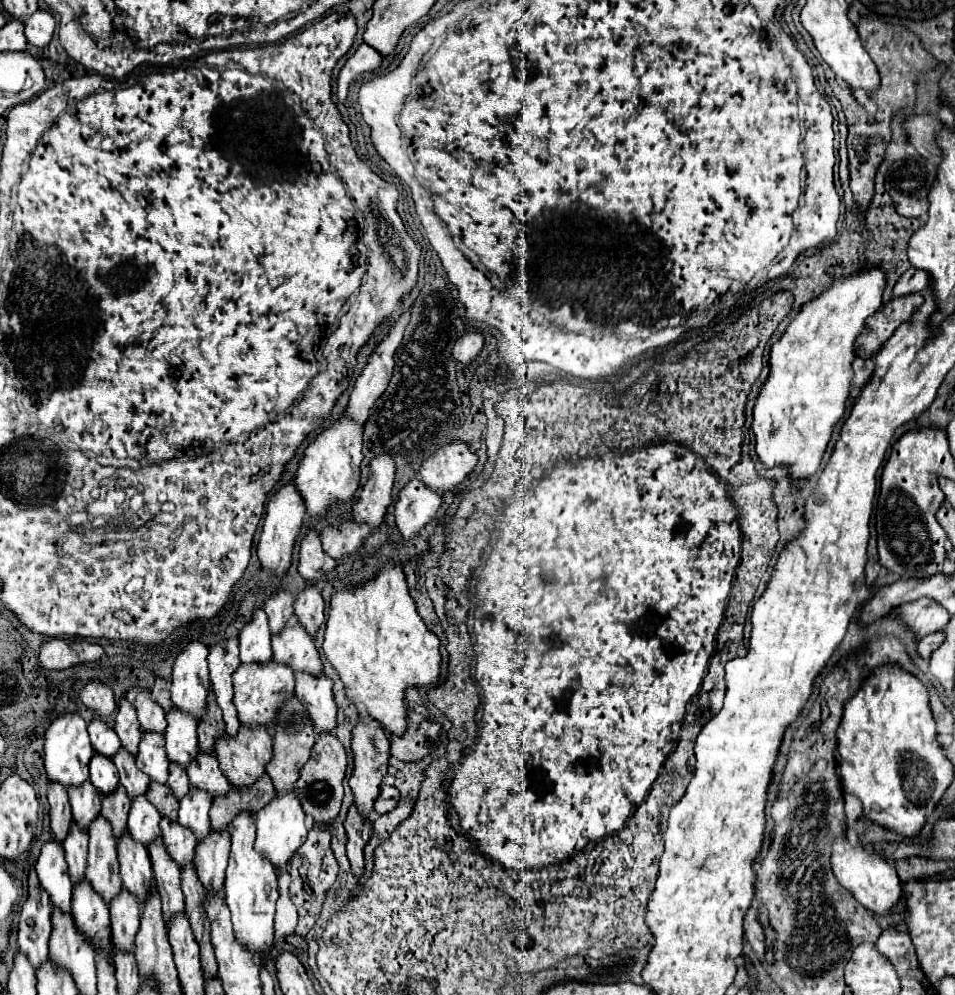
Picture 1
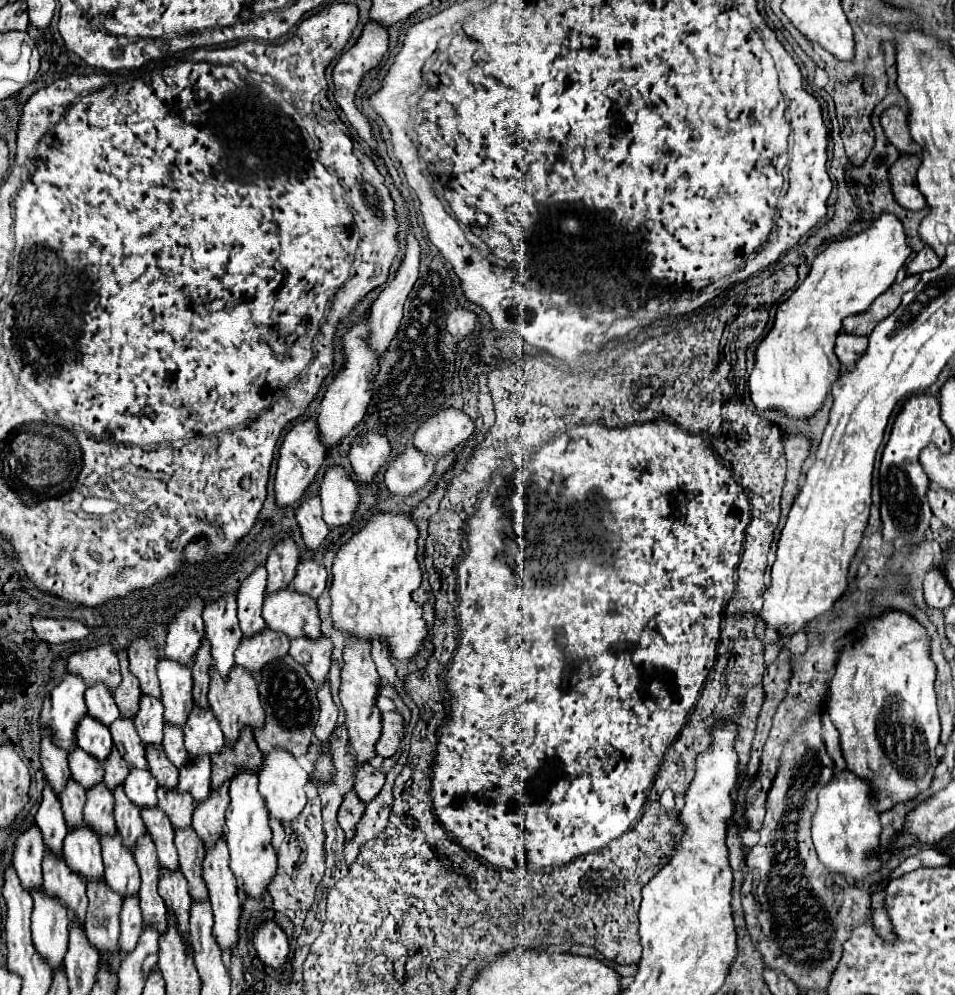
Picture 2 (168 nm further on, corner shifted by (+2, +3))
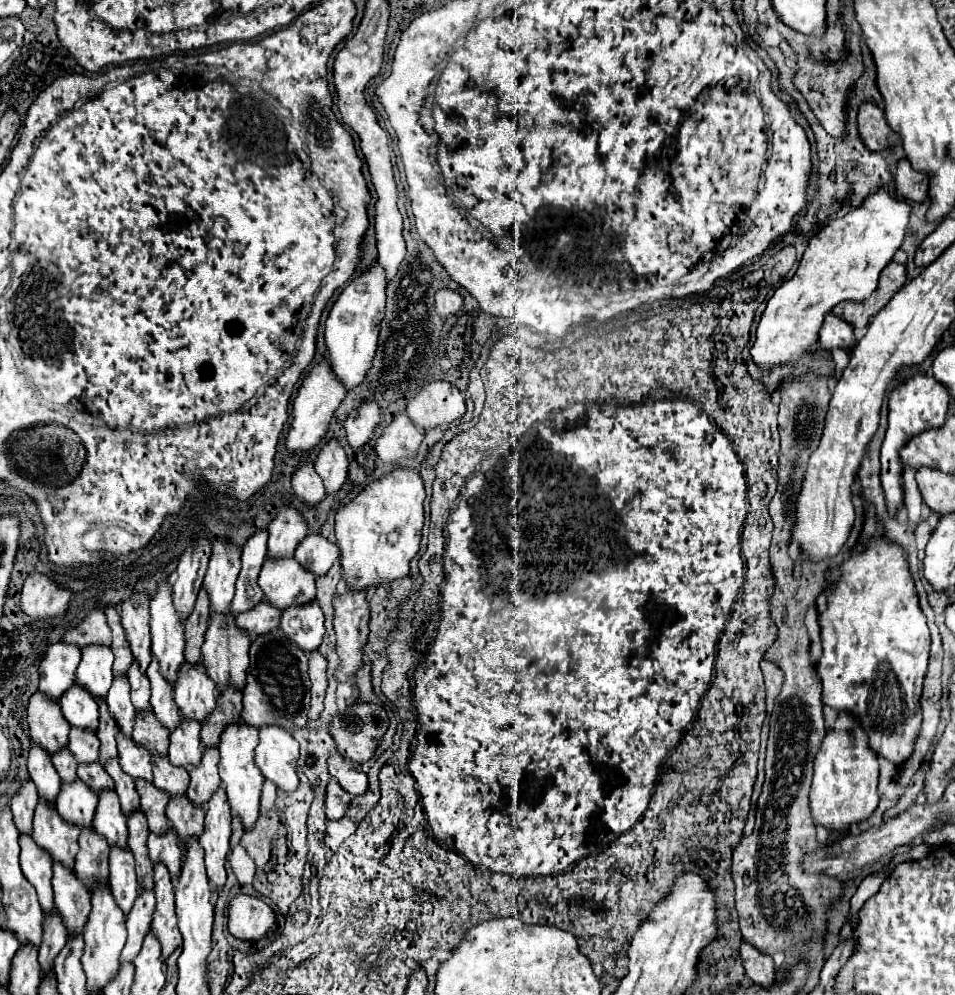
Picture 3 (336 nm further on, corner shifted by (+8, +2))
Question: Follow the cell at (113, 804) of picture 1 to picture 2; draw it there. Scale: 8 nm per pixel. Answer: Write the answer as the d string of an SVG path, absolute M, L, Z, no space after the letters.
M112 746L112 752L110 752L110 756L108 756L108 760L104 762L104 770L106 770L106 774L104 774L104 784L110 788L110 790L114 790L118 784L122 784L124 782L124 778L128 776L128 764L124 764L124 758L120 756L120 752L118 752L118 748L116 746Z

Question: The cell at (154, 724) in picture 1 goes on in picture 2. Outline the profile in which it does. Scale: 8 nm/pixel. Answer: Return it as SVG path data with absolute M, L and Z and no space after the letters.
M138 636L132 640L132 644L126 652L130 658L130 670L140 680L140 690L144 694L160 696L160 682L156 676L158 648L154 644L150 644L150 638Z

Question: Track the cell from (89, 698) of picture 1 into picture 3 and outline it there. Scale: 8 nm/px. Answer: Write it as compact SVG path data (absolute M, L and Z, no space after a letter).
M94 609L76 629L68 629L62 637L64 643L72 643L78 649L84 649L88 645L112 645L112 633L106 623L106 615L98 609Z

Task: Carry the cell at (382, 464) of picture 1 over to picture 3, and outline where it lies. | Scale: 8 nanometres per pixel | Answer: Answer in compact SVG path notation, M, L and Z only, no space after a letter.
M374 403L360 405L356 411L352 411L344 423L346 439L352 449L362 449L374 435L378 423L380 423L380 409Z

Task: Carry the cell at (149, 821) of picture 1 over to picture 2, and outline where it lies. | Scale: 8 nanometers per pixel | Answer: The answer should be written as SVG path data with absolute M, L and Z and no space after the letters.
M130 768L130 774L126 776L124 780L124 790L126 790L126 796L140 808L144 806L156 806L156 778L152 776L152 772L144 770L136 770L136 768Z

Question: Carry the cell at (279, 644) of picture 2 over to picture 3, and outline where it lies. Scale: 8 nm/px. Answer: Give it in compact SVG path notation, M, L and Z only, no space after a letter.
M260 601L250 613L242 613L242 617L236 617L236 627L246 631L252 639L264 633L274 631L280 625L280 615L278 609L270 609L266 601Z

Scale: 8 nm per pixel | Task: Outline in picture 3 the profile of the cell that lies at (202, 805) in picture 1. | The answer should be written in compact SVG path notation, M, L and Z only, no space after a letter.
M182 721L182 725L170 735L168 759L174 767L192 769L202 761L200 725L198 721Z

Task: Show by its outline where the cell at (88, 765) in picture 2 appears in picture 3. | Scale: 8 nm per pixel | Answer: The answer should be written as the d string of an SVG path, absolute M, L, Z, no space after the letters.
M70 729L68 749L72 751L78 765L88 765L98 761L100 741L94 733L82 733L82 729Z

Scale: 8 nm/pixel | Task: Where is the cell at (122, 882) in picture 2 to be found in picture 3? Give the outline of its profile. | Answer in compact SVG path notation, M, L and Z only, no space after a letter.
M102 793L94 815L94 829L108 841L108 845L116 845L120 849L128 847L126 817L122 817L116 793Z

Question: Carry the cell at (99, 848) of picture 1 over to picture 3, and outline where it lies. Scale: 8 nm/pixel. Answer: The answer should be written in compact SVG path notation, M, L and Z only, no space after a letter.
M94 763L94 765L78 765L78 777L96 795L102 795L104 791L114 789L114 781L110 781L110 775L106 773L106 769L102 765L98 765L98 763Z

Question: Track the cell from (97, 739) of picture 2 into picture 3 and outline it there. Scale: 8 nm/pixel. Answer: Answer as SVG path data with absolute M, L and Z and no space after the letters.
M74 685L74 689L70 689L70 693L66 693L66 697L62 697L60 707L62 707L66 721L72 727L88 729L92 733L98 731L98 725L100 725L98 703L90 695L82 693L82 689L78 689L78 685Z

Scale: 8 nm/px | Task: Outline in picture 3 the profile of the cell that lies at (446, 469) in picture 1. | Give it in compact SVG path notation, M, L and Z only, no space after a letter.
M446 381L426 383L408 405L408 417L422 431L456 423L464 417L464 395Z

